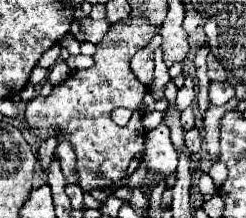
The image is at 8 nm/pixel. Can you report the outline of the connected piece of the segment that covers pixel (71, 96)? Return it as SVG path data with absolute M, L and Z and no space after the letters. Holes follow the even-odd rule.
M142 17L112 25L104 39L96 45L94 65L90 69L72 73L62 85L56 85L48 97L38 95L26 107L26 121L38 137L46 139L48 127L66 133L66 139L76 151L76 171L84 191L102 189L108 187L110 181L122 179L130 161L144 151L146 131L142 127L140 105L148 87L144 87L132 73L130 59L154 37L154 33L156 27ZM114 107L128 107L134 113L128 125L118 127L110 119L110 111Z

